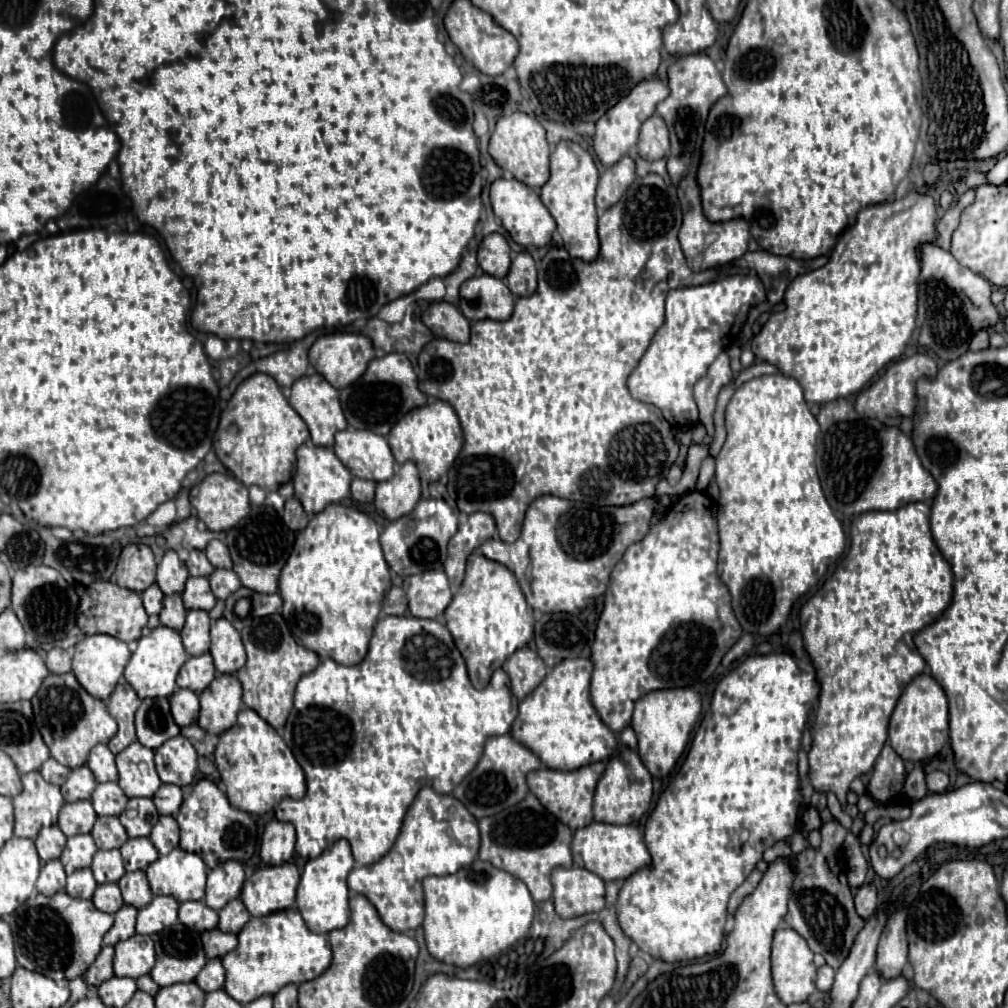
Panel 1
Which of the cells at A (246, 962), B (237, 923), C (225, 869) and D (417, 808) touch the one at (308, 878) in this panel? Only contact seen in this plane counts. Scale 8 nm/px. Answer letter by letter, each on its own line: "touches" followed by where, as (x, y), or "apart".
A: touches (306, 924)
B: apart
C: apart
D: touches (346, 879)

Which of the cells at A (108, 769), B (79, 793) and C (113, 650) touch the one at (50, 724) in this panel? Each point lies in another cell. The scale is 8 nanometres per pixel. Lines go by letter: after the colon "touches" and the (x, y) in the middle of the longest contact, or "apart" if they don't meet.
A: touches (92, 748)
B: touches (78, 766)
C: touches (85, 688)

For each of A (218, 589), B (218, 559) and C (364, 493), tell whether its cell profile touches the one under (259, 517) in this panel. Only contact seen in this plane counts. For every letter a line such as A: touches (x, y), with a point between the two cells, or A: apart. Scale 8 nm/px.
A: touches (237, 576)
B: touches (229, 552)
C: apart

